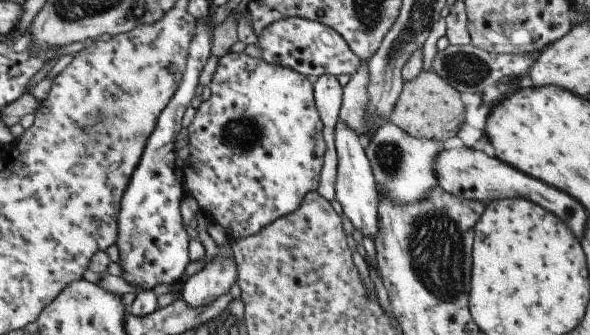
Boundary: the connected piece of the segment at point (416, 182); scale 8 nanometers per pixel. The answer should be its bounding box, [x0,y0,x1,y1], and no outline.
[363,120,444,206]

